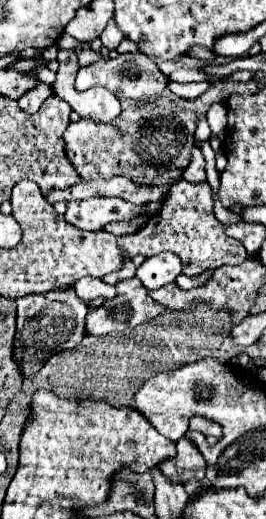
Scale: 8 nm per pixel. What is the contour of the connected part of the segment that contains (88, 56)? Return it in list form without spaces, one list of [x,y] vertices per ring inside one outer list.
[[[81,49],[77,57],[79,57],[79,65],[81,65],[81,67],[87,67],[87,65],[99,61],[99,59],[109,59],[109,55],[103,55],[103,53],[93,51],[93,49]]]

